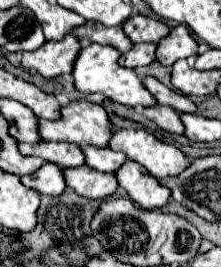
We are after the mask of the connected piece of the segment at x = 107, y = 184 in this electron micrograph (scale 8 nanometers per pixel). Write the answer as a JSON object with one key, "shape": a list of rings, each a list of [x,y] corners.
{"shape":[[[87,165],[75,169],[63,169],[67,187],[87,199],[105,199],[117,191],[117,179],[113,173],[101,173]]]}

